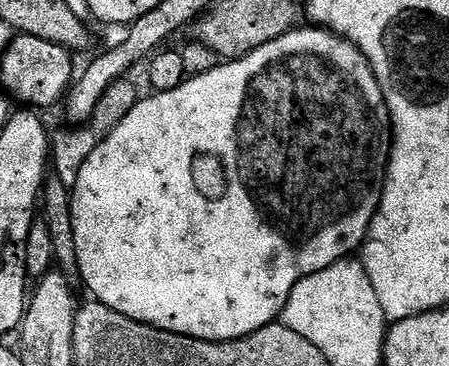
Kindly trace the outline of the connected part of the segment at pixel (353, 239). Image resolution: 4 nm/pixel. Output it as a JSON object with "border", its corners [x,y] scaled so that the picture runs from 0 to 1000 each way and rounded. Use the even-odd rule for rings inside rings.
{"border":[[[653,77],[639,93],[619,98],[619,109],[601,109],[601,120],[584,120],[584,131],[557,142],[546,158],[501,167],[454,205],[421,210],[403,235],[388,240],[379,251],[341,254],[336,260],[339,268],[330,268],[330,262],[314,265],[303,290],[290,295],[290,317],[281,317],[281,328],[272,328],[272,339],[263,339],[263,350],[254,350],[254,361],[229,369],[216,385],[209,415],[200,415],[192,448],[183,448],[183,470],[174,470],[174,492],[156,519],[160,533],[165,678],[174,699],[178,770],[183,781],[189,781],[205,801],[198,806],[212,822],[236,831],[236,842],[254,842],[254,852],[272,852],[272,863],[281,863],[290,874],[307,874],[316,885],[334,885],[354,902],[423,918],[452,934],[510,934],[512,929],[530,929],[532,923],[557,918],[566,907],[575,907],[575,896],[592,896],[606,880],[617,877],[633,855],[633,833],[646,809],[646,798],[655,798],[655,787],[668,773],[670,760],[690,754],[699,743],[717,743],[717,732],[735,732],[735,721],[744,721],[762,705],[791,697],[808,675],[811,656],[820,645],[824,612],[842,579],[846,549],[855,533],[855,497],[864,489],[864,440],[873,432],[873,309],[864,303],[855,254],[833,208],[833,197],[824,186],[824,175],[815,164],[815,153],[806,153],[806,142],[788,117],[775,112],[773,104],[757,101],[755,93],[728,77],[668,79]]]}

